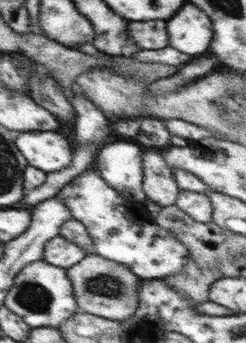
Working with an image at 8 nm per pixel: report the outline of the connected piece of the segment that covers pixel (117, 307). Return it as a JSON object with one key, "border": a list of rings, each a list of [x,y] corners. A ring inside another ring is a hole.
{"border":[[[96,253],[90,254],[68,268],[67,276],[78,304],[76,314],[92,313],[98,317],[122,321],[129,319],[139,306],[137,288],[142,279],[117,261],[107,260]]]}

